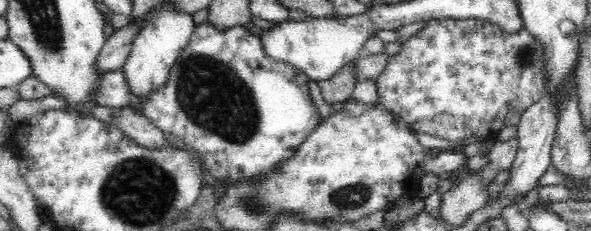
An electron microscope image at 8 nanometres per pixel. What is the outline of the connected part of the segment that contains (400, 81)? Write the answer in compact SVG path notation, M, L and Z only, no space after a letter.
M432 19L417 34L401 43L401 50L387 58L385 70L374 84L377 99L384 108L394 116L401 116L418 133L452 143L469 138L496 140L505 128L518 127L521 116L547 94L543 44L523 27L511 34L479 19Z

